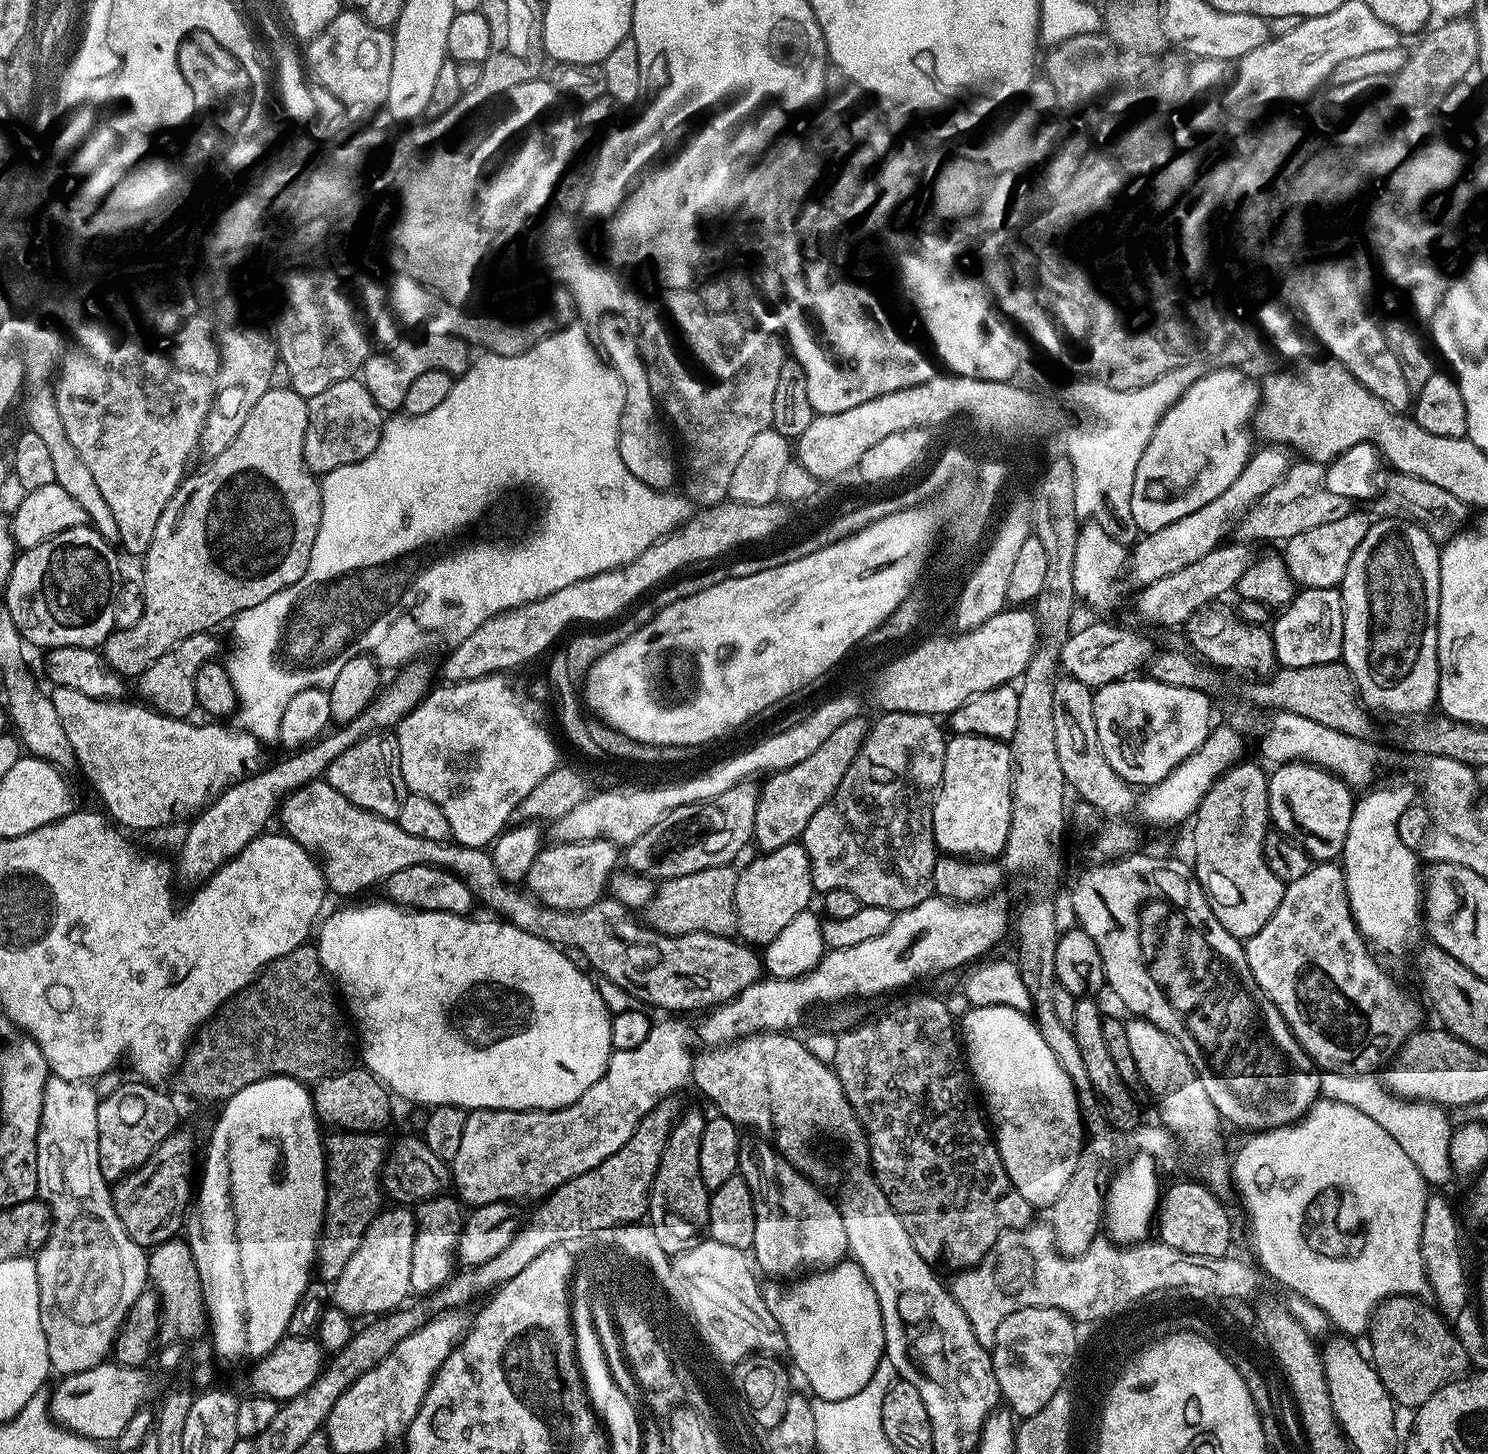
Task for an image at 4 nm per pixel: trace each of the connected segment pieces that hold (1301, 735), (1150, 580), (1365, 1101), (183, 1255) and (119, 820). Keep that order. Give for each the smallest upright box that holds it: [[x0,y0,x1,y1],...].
[[1260,711,1375,790],[1126,444,1294,585],[1320,1072,1454,1186],[148,1239,210,1345],[50,686,266,830]]

